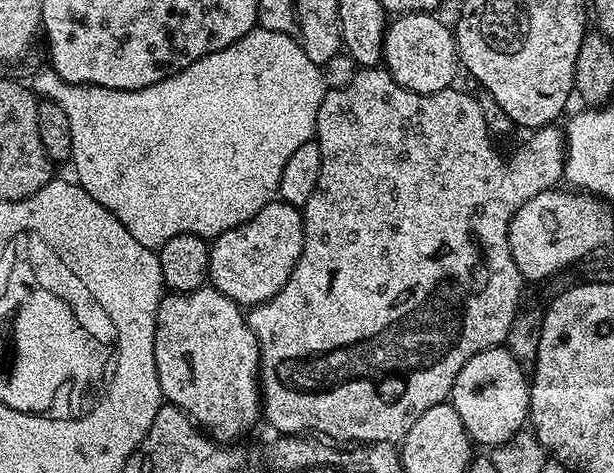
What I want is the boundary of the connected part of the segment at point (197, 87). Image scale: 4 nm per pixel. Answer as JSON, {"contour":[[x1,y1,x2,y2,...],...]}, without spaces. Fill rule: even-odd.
{"contour":[[256,26,249,30,249,34,237,38,237,42,213,54,205,54,181,71,174,72,161,82,153,86,145,86,141,90,113,90,92,84,70,84,50,66,44,66,32,80,29,80,29,84,36,97,57,101,61,110,65,110,65,115,69,117,69,130,73,130,70,163,75,164,74,179,94,200,101,202,101,206,105,206,105,210,109,210,109,214,113,214,117,222,121,222,121,226,125,226,125,230,129,230,129,234,133,234,133,238,141,242,141,246,157,250,162,244,169,242,169,238,177,238,177,234,182,232,204,238,225,234,225,230,233,230,241,226,278,197,285,162,289,162,292,154,301,146,305,146,305,142,312,140,315,134,317,110,321,106,325,91,323,76,319,72,322,72,320,65,312,62,309,54,305,54,305,50,301,50,301,46,297,46,293,38,277,30]]}

